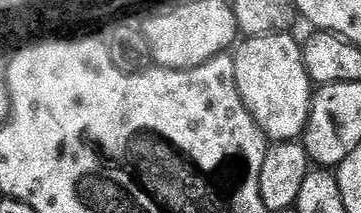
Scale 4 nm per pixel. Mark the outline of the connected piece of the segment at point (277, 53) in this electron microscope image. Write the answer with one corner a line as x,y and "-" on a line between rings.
285,32
251,36
243,39
232,52
236,90
240,90
248,114
252,114
260,130
274,142
298,140
310,117
312,81
304,66
301,43
292,37

